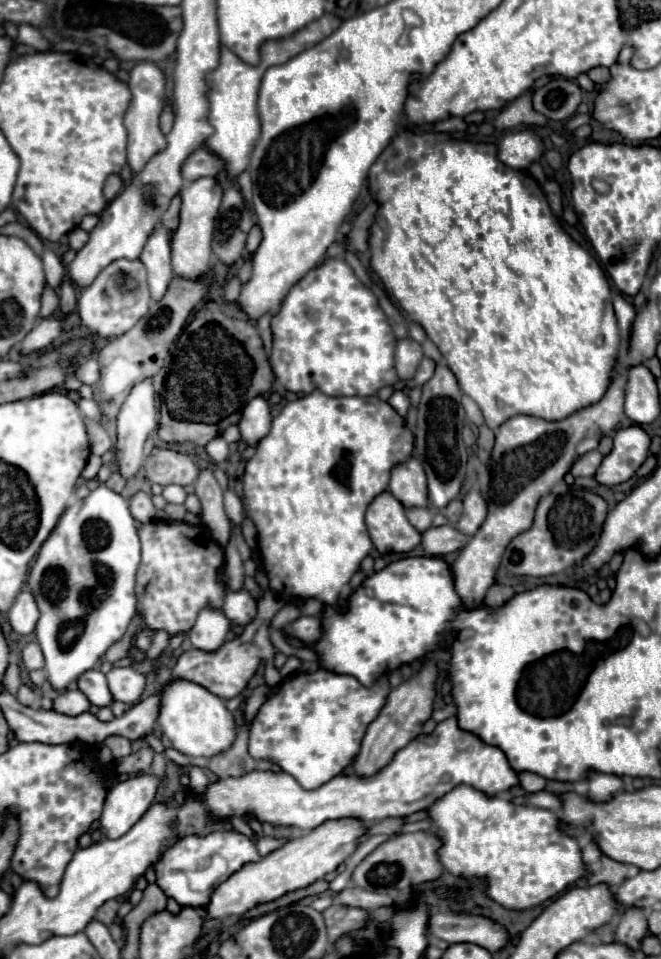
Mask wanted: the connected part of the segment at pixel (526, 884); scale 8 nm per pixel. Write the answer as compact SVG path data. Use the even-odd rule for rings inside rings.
M456 786L428 808L442 840L440 862L462 878L486 878L486 896L508 910L528 910L562 894L584 874L576 836L560 828L556 812L516 806L504 796L488 798L470 786Z

